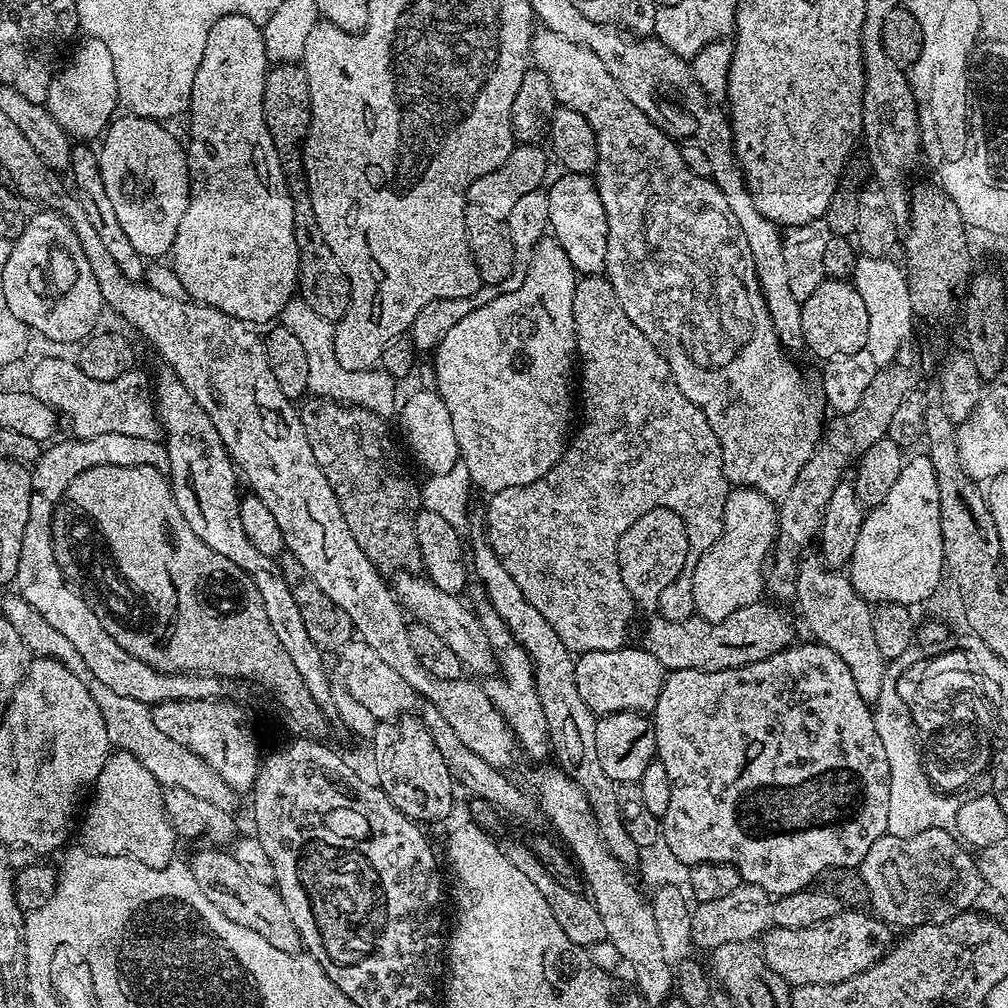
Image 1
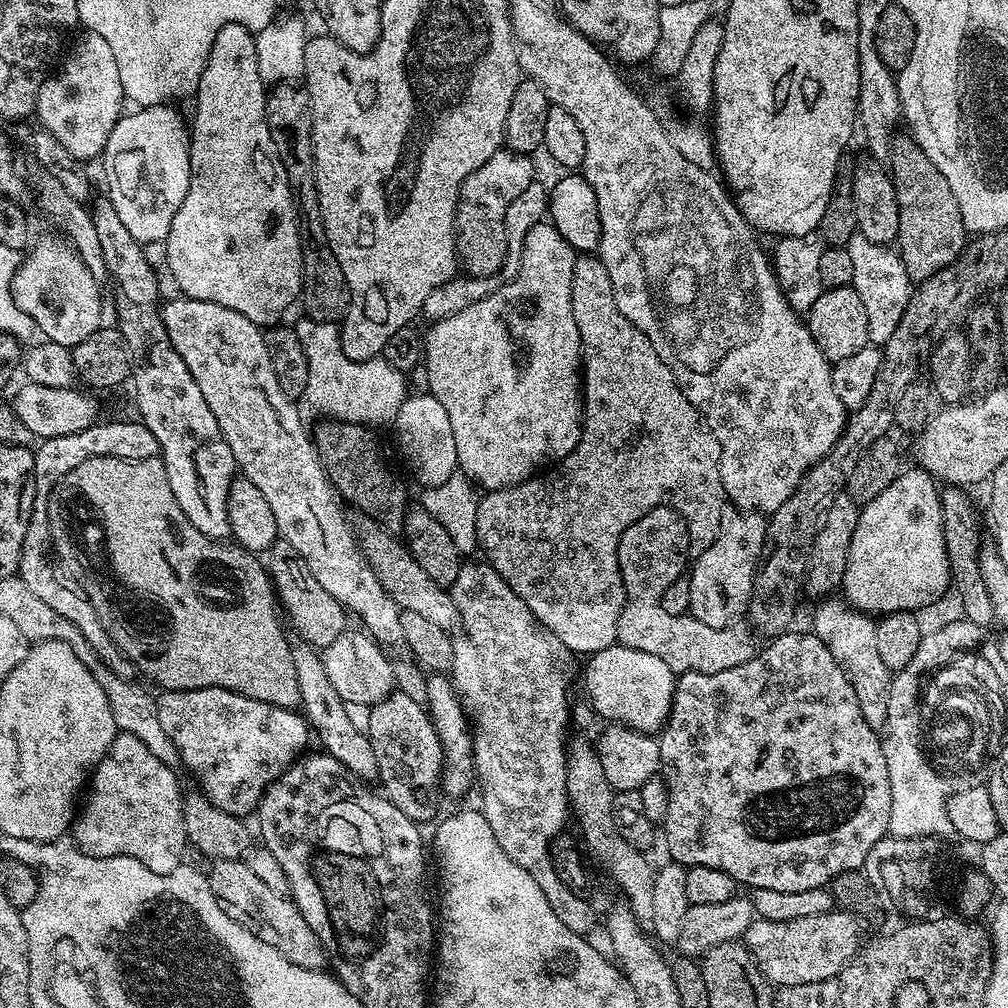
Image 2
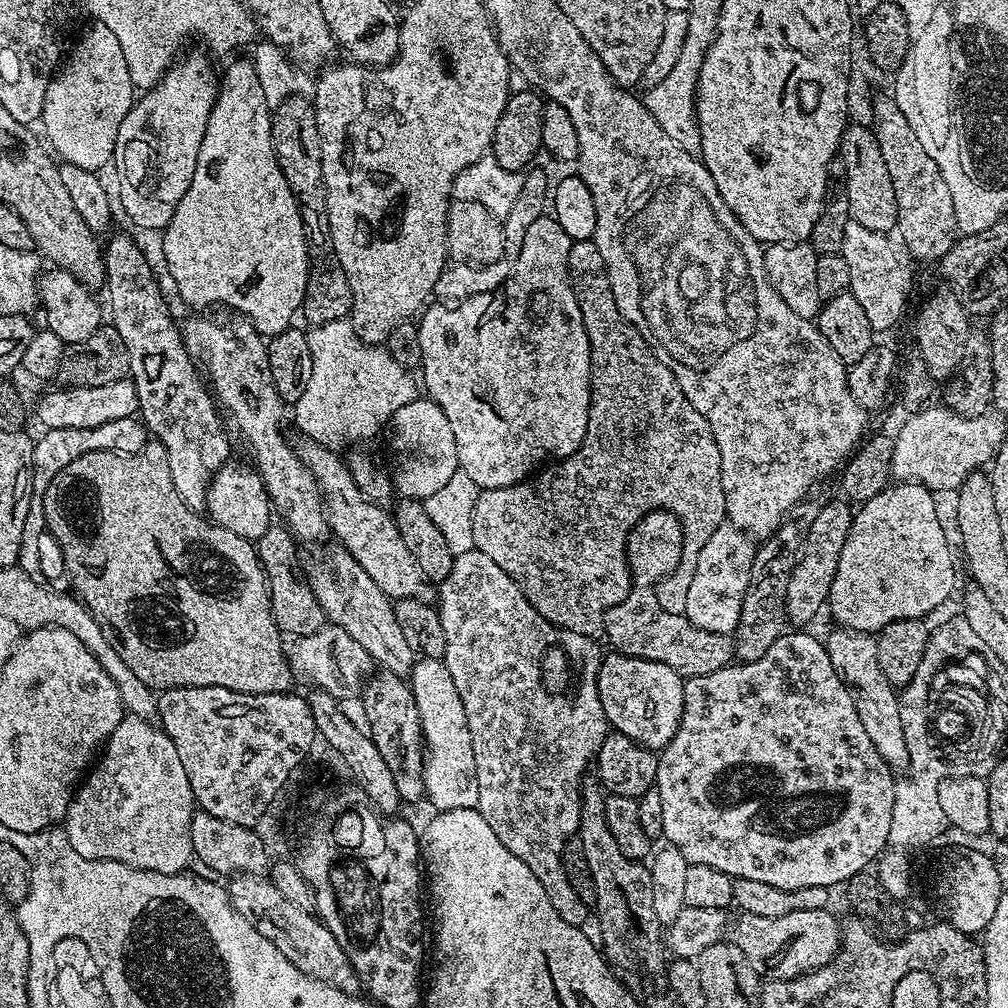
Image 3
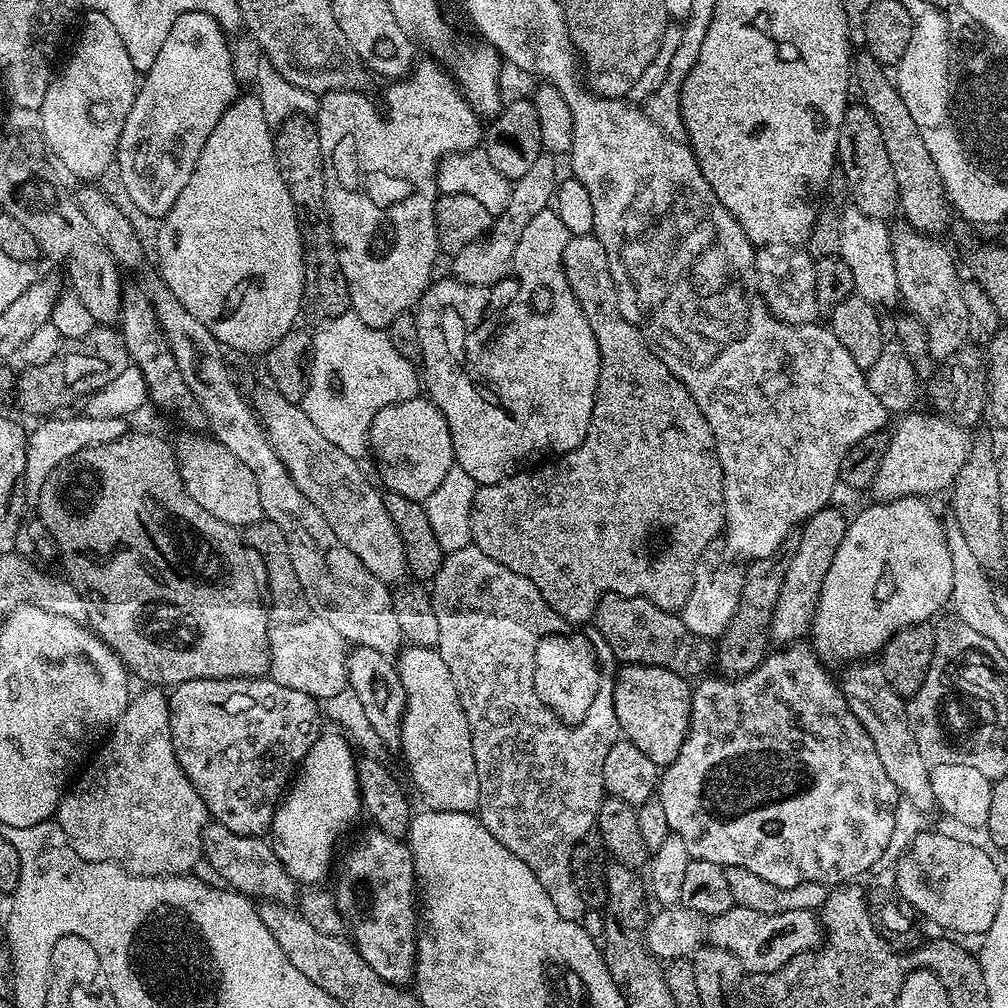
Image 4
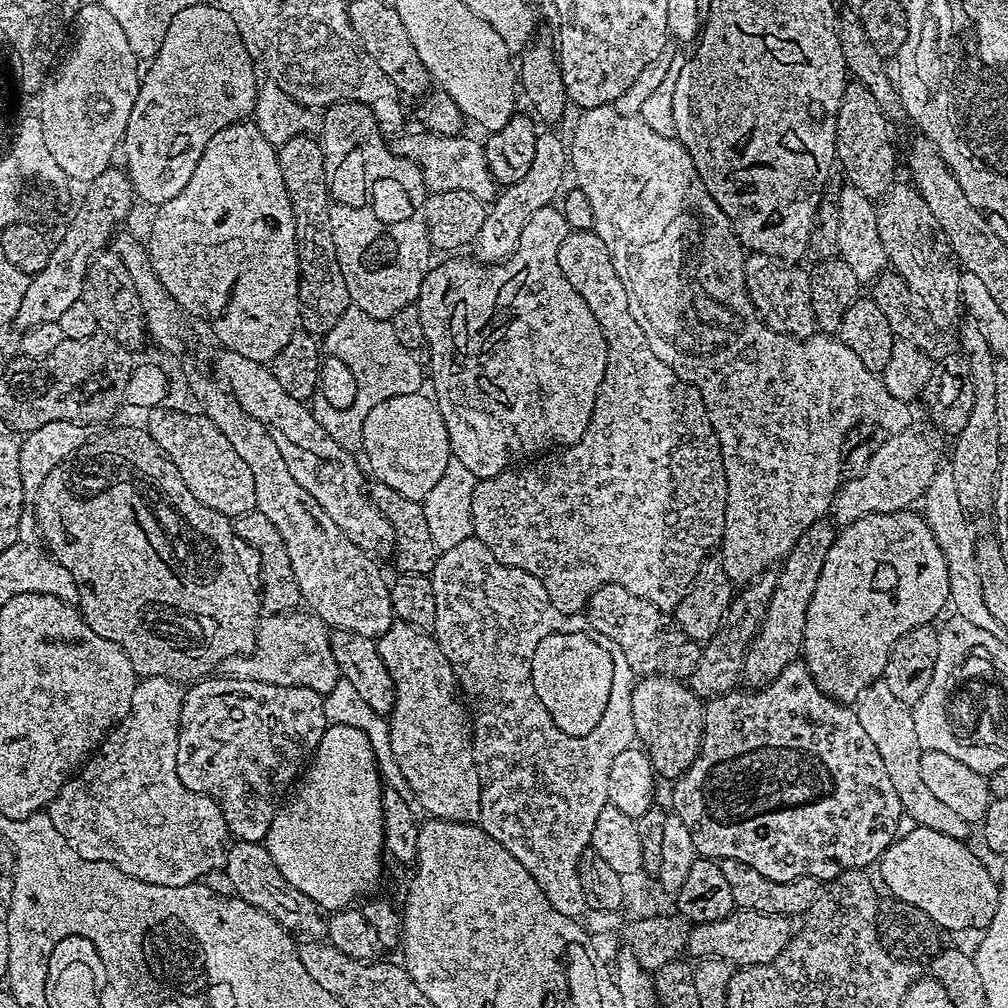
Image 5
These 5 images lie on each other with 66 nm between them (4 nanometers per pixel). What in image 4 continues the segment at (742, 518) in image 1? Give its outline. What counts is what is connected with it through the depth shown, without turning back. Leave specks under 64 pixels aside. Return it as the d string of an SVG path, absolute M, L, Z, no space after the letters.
M716 546L710 547L702 554L702 558L698 558L698 566L694 570L694 586L690 586L690 598L686 598L678 613L686 630L710 641L715 641L730 626L731 619L738 610L745 576L745 569L718 549Z

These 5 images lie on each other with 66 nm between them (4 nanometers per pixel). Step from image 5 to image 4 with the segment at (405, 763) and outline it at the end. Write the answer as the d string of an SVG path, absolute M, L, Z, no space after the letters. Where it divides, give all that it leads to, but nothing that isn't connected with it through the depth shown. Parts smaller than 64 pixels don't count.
M404 646L395 657L394 663L398 678L402 678L402 690L406 690L406 710L400 723L399 751L404 752L408 772L412 775L421 798L428 803L425 805L429 809L438 812L475 813L480 807L480 783L474 762L474 746L470 738L470 726L462 710L462 702L450 678L450 670L446 670L446 662L442 662L436 648Z

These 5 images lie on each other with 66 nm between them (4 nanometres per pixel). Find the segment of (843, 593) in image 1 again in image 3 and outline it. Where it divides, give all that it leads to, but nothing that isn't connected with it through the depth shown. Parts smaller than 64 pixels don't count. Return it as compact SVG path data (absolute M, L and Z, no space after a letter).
M836 626L833 629L824 640L824 649L830 654L830 662L834 662L834 670L840 672L845 686L852 692L858 718L862 718L862 726L866 726L866 735L869 736L870 742L874 742L874 750L882 754L889 768L907 769L909 760L899 717L898 692L888 681L886 674L882 674L882 666L878 666L876 636L866 632L855 632L853 628Z

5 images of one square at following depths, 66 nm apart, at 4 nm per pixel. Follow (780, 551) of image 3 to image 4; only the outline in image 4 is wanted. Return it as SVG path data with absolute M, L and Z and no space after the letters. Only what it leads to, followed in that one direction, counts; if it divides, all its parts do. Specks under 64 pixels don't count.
M768 557L764 560L751 561L745 569L738 610L735 611L730 626L717 639L714 652L716 668L717 670L719 668L721 671L719 673L727 679L736 679L753 672L767 655L773 610L777 605L787 568L787 565L779 560Z

